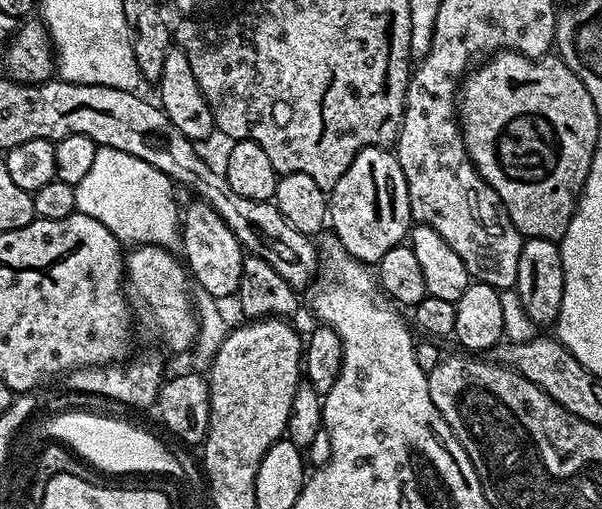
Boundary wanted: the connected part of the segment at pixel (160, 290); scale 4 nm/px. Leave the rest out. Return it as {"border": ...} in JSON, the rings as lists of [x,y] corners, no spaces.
{"border":[[[156,244],[132,247],[125,256],[125,291],[138,331],[140,328],[148,332],[171,352],[186,353],[194,345],[197,317],[193,307],[193,288],[184,261],[172,249]]]}

